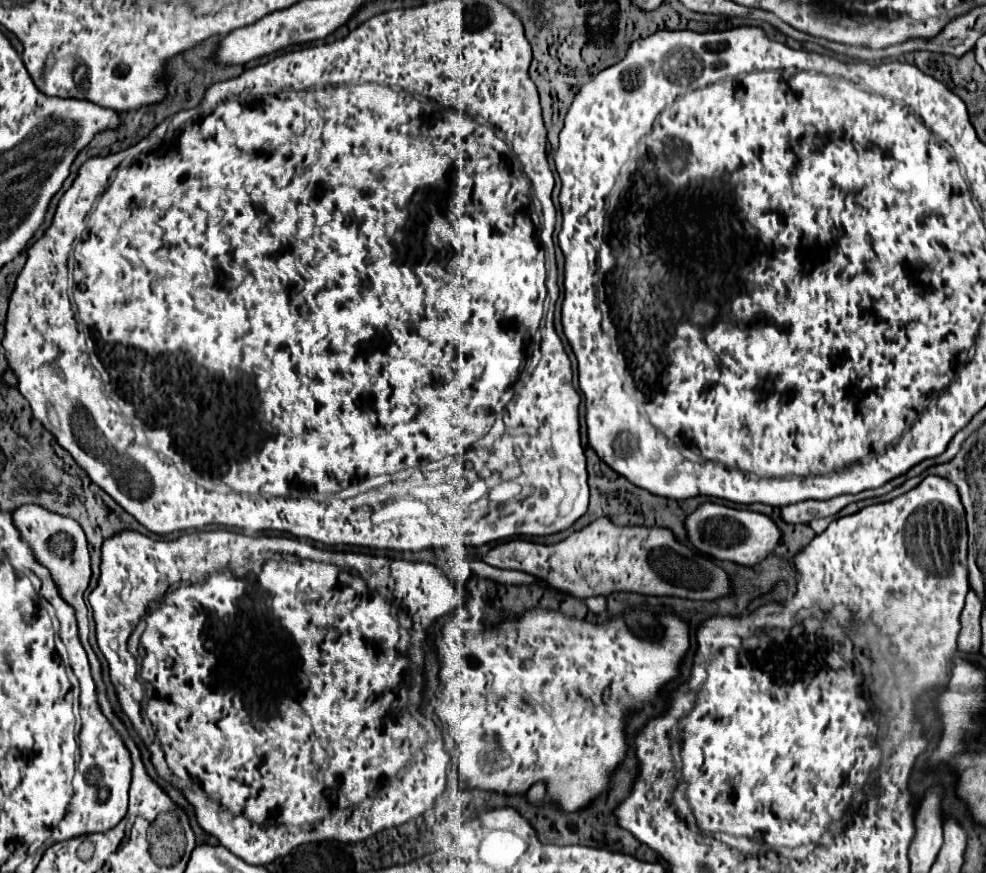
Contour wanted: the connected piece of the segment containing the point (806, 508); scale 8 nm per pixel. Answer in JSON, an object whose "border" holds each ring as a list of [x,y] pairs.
{"border":[[[895,478],[895,480],[887,482],[883,488],[867,490],[867,492],[861,492],[861,494],[855,494],[855,496],[845,494],[845,496],[835,496],[835,498],[831,498],[831,500],[803,500],[803,502],[799,502],[799,504],[789,504],[787,508],[781,508],[781,514],[783,514],[785,522],[789,522],[789,524],[809,524],[809,522],[815,520],[815,518],[835,516],[841,508],[845,508],[845,506],[851,504],[851,502],[887,494],[889,490],[893,490],[893,488],[899,486],[899,484],[901,484],[901,482],[897,482],[897,478]]]}

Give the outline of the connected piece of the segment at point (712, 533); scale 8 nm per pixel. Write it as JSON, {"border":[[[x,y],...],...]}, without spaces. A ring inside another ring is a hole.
{"border":[[[701,504],[689,518],[687,518],[687,534],[691,544],[717,558],[717,560],[729,560],[729,562],[737,562],[741,566],[755,566],[761,560],[765,560],[775,546],[781,540],[781,530],[777,528],[777,524],[759,512],[751,512],[751,510],[735,510],[735,508],[727,508],[727,506],[719,506],[719,504]]]}

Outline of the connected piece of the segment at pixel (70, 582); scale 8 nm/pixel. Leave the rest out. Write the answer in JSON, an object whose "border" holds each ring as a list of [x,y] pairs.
{"border":[[[21,506],[13,512],[13,522],[19,528],[19,532],[23,534],[23,540],[33,548],[35,558],[49,568],[53,580],[57,582],[61,596],[71,602],[71,606],[75,608],[77,614],[77,625],[79,638],[87,654],[89,654],[89,662],[91,662],[91,670],[93,674],[101,674],[101,664],[99,658],[95,656],[95,652],[91,650],[89,642],[89,620],[88,608],[83,600],[83,594],[89,586],[91,580],[91,558],[89,558],[89,550],[87,550],[87,540],[85,540],[85,532],[81,530],[81,526],[73,520],[73,518],[65,518],[61,514],[53,514],[41,506]]]}

